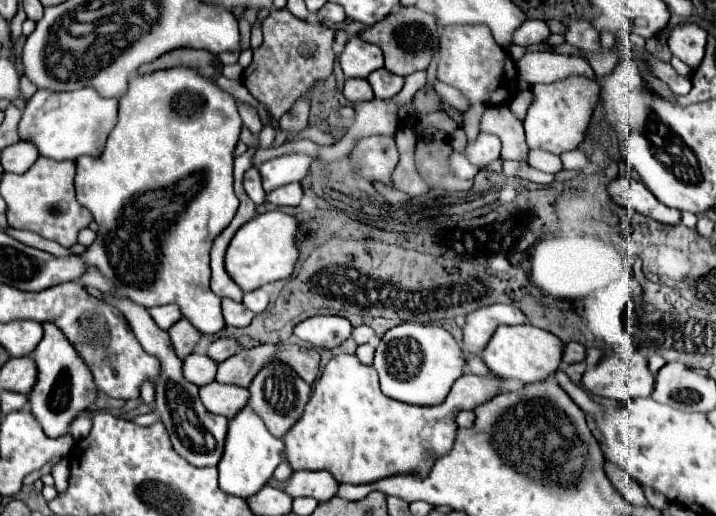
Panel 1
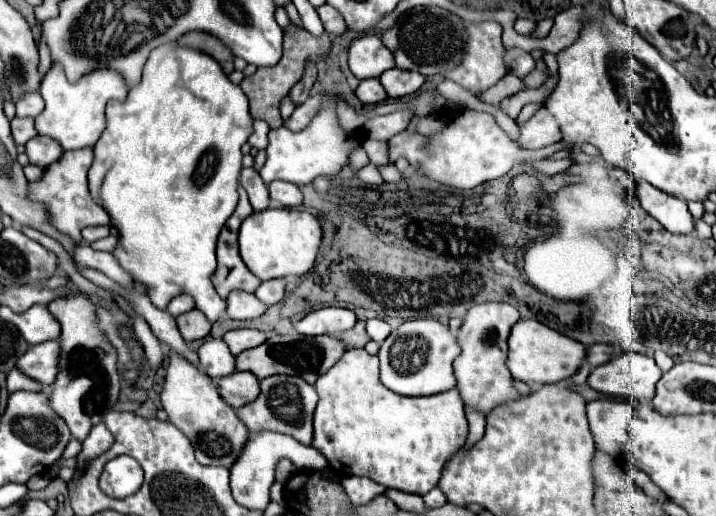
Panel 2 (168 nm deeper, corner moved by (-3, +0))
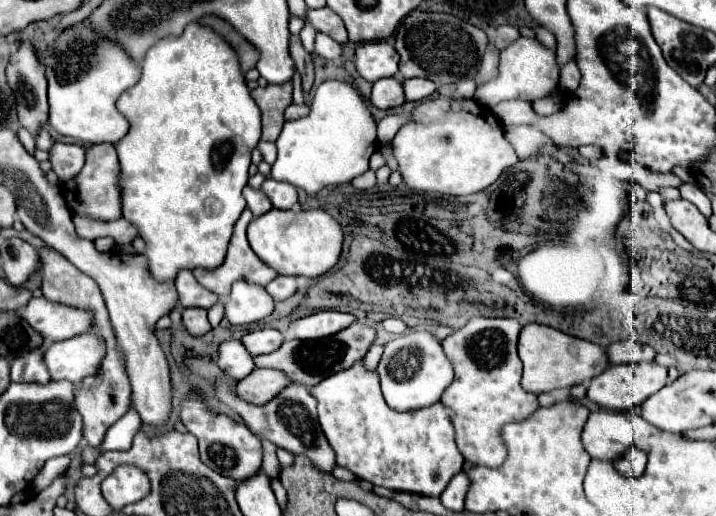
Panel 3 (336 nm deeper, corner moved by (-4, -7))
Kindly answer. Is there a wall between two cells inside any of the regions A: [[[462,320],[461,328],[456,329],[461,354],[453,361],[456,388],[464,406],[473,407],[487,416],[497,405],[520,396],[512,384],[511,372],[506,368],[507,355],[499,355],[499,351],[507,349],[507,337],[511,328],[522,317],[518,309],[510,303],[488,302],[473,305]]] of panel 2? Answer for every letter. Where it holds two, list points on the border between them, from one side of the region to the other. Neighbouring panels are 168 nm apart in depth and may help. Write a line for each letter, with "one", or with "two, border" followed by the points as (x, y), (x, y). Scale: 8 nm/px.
A: one

